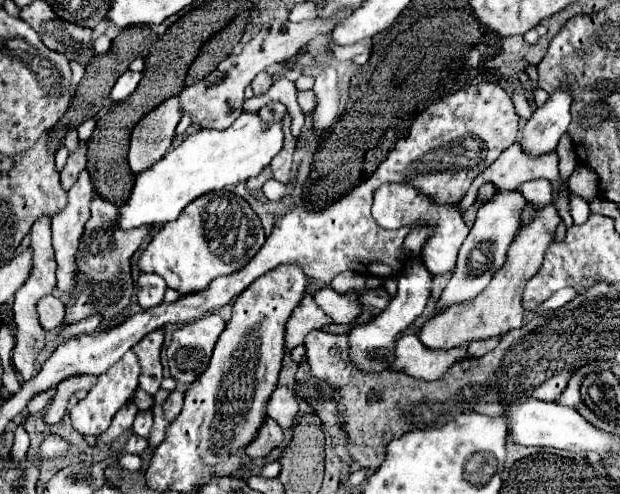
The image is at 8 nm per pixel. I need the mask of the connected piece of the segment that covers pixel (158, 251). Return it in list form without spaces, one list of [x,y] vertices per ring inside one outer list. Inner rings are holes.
[[[228,190],[208,192],[192,200],[182,210],[182,216],[178,216],[178,220],[160,226],[160,230],[150,240],[148,248],[142,252],[138,260],[138,268],[142,272],[160,274],[170,288],[180,290],[182,294],[200,292],[214,278],[244,268],[262,248],[264,240],[266,236],[260,218],[256,216],[256,212],[250,208],[246,200],[242,200],[240,196]],[[188,254],[190,254],[190,262],[188,262]],[[178,270],[182,278],[178,278]]]

